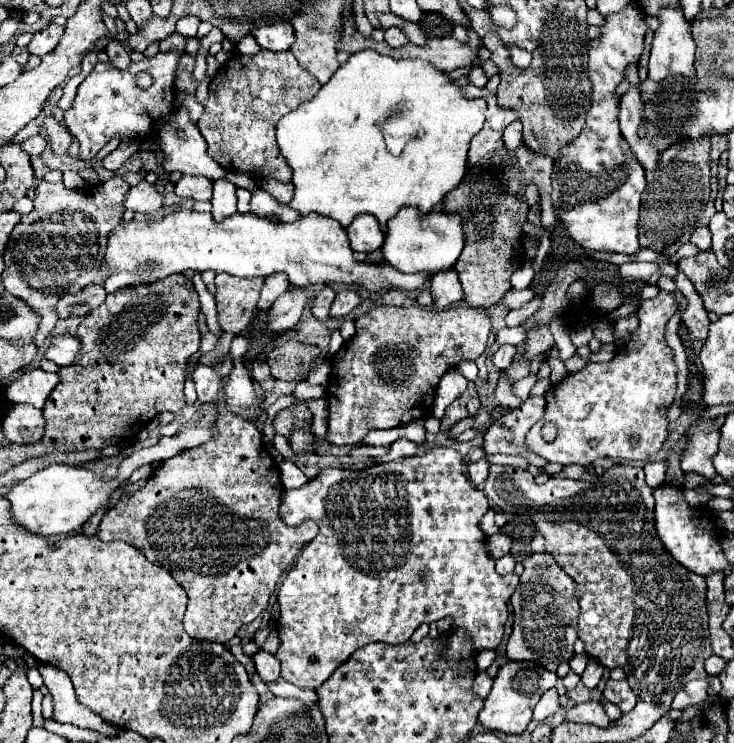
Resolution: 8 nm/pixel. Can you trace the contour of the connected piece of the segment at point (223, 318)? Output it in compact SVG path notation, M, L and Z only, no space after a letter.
M228 273L216 275L216 309L222 331L240 335L252 321L264 277L244 279Z

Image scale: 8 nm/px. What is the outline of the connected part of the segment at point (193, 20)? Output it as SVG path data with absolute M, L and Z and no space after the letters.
M182 17L182 19L176 23L176 31L178 31L180 35L184 35L184 37L196 37L198 27L200 27L198 17Z

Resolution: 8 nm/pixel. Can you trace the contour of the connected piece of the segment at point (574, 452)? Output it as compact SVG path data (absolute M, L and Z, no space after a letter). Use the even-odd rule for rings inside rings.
M660 291L654 299L640 305L640 327L634 331L632 341L616 351L610 363L588 363L582 371L552 385L546 393L544 417L526 435L530 451L562 465L588 465L598 457L650 459L668 437L668 419L658 409L670 407L676 393L676 365L664 341L666 323L676 309L674 295ZM546 423L558 427L552 443L546 443L540 433ZM630 435L640 437L636 447L628 443Z

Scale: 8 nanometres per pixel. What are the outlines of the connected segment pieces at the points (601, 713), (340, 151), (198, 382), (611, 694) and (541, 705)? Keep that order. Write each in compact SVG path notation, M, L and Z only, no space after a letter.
M586 701L586 703L580 703L580 705L572 707L566 715L566 721L608 727L608 715L606 715L604 705L600 701Z
M374 51L354 53L354 55L350 55L350 59L346 63L342 63L338 67L338 71L332 75L332 79L326 85L322 85L322 89L316 93L316 97L302 103L298 109L286 113L286 117L282 117L276 125L278 147L284 155L284 159L288 161L288 165L294 171L294 175L292 175L294 197L290 201L290 207L294 211L298 211L300 215L308 215L308 213L328 215L328 217L336 219L342 227L348 227L350 221L356 215L368 213L368 215L374 215L378 219L382 229L386 229L388 219L394 217L400 211L400 207L404 207L404 205L418 207L420 213L428 213L464 177L464 173L468 169L466 167L468 165L468 147L470 147L472 137L482 129L482 125L486 121L484 113L486 113L486 101L484 99L472 99L472 101L464 99L460 89L456 85L452 85L452 81L446 77L444 71L434 69L430 63L426 63L422 59L394 59L394 57L388 57L388 55L378 55Z
M198 365L194 375L192 375L192 381L196 385L196 393L198 393L198 401L200 403L216 403L220 393L224 391L224 377L220 377L216 373L214 367L208 367L208 365Z
M608 679L608 683L606 683L602 695L606 697L606 701L618 705L622 713L632 711L634 705L636 705L636 695L634 695L634 691L628 687L626 679L620 679L620 681Z
M548 689L548 691L540 697L538 705L534 707L534 719L536 719L536 721L544 721L546 717L554 715L558 709L560 709L560 705L558 705L558 693L556 693L556 689Z

